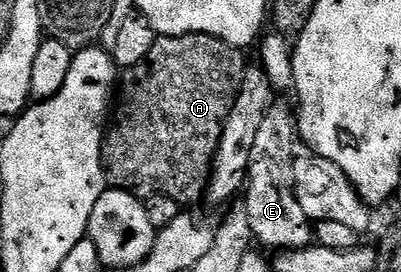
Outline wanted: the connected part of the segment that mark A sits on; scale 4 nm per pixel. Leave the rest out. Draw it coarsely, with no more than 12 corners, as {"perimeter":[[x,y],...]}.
{"perimeter":[[157,36],[118,81],[105,182],[205,196],[245,54]]}

